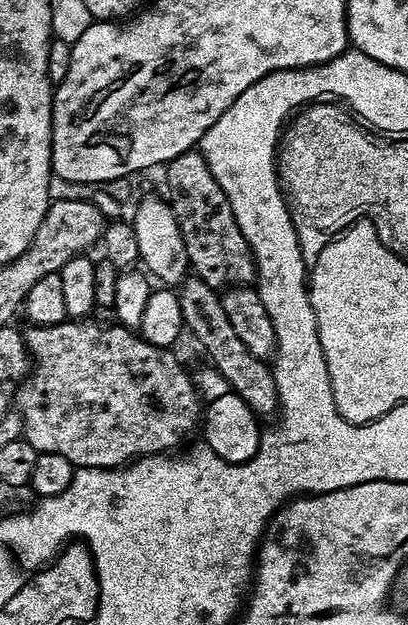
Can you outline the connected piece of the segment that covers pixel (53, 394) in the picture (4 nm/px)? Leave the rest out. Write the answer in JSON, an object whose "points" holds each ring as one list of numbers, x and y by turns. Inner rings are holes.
{"points":[[67,320,55,326,27,325,24,330,26,349,29,350,32,359,32,369,21,382,17,383,18,403,16,409,22,417,22,433,28,444,36,448,40,454,55,454,64,456,76,468,87,466,88,468,108,468,125,466,126,463,146,457,147,454,166,454,178,448,178,445,189,436,200,422,200,391,192,374,182,367,182,362,173,353,173,349,165,346,153,346,144,341,133,329,111,324,101,326,94,320]]}

